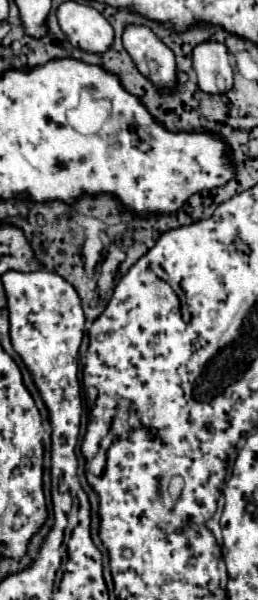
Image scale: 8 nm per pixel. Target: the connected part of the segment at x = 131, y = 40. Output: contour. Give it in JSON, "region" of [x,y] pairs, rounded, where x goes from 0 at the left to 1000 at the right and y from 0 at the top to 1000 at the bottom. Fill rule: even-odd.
{"region":[[[488,43],[473,67],[535,117],[605,143],[659,147],[682,140],[674,90],[574,43]]]}

